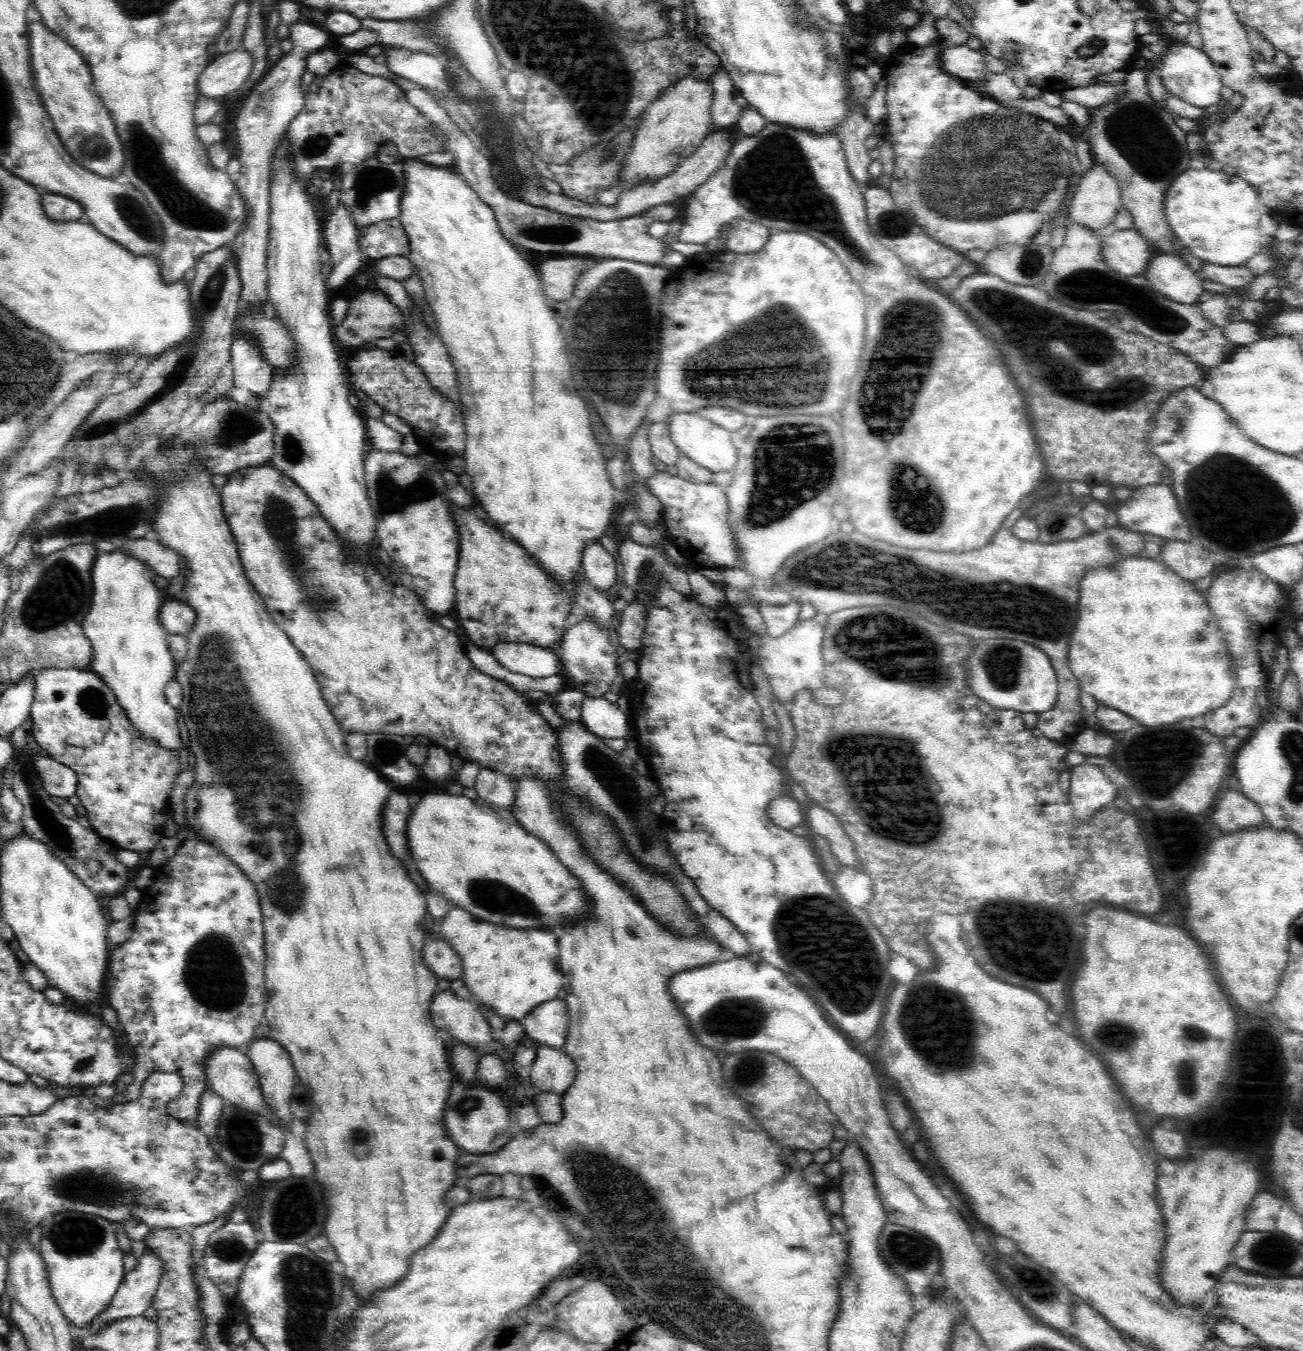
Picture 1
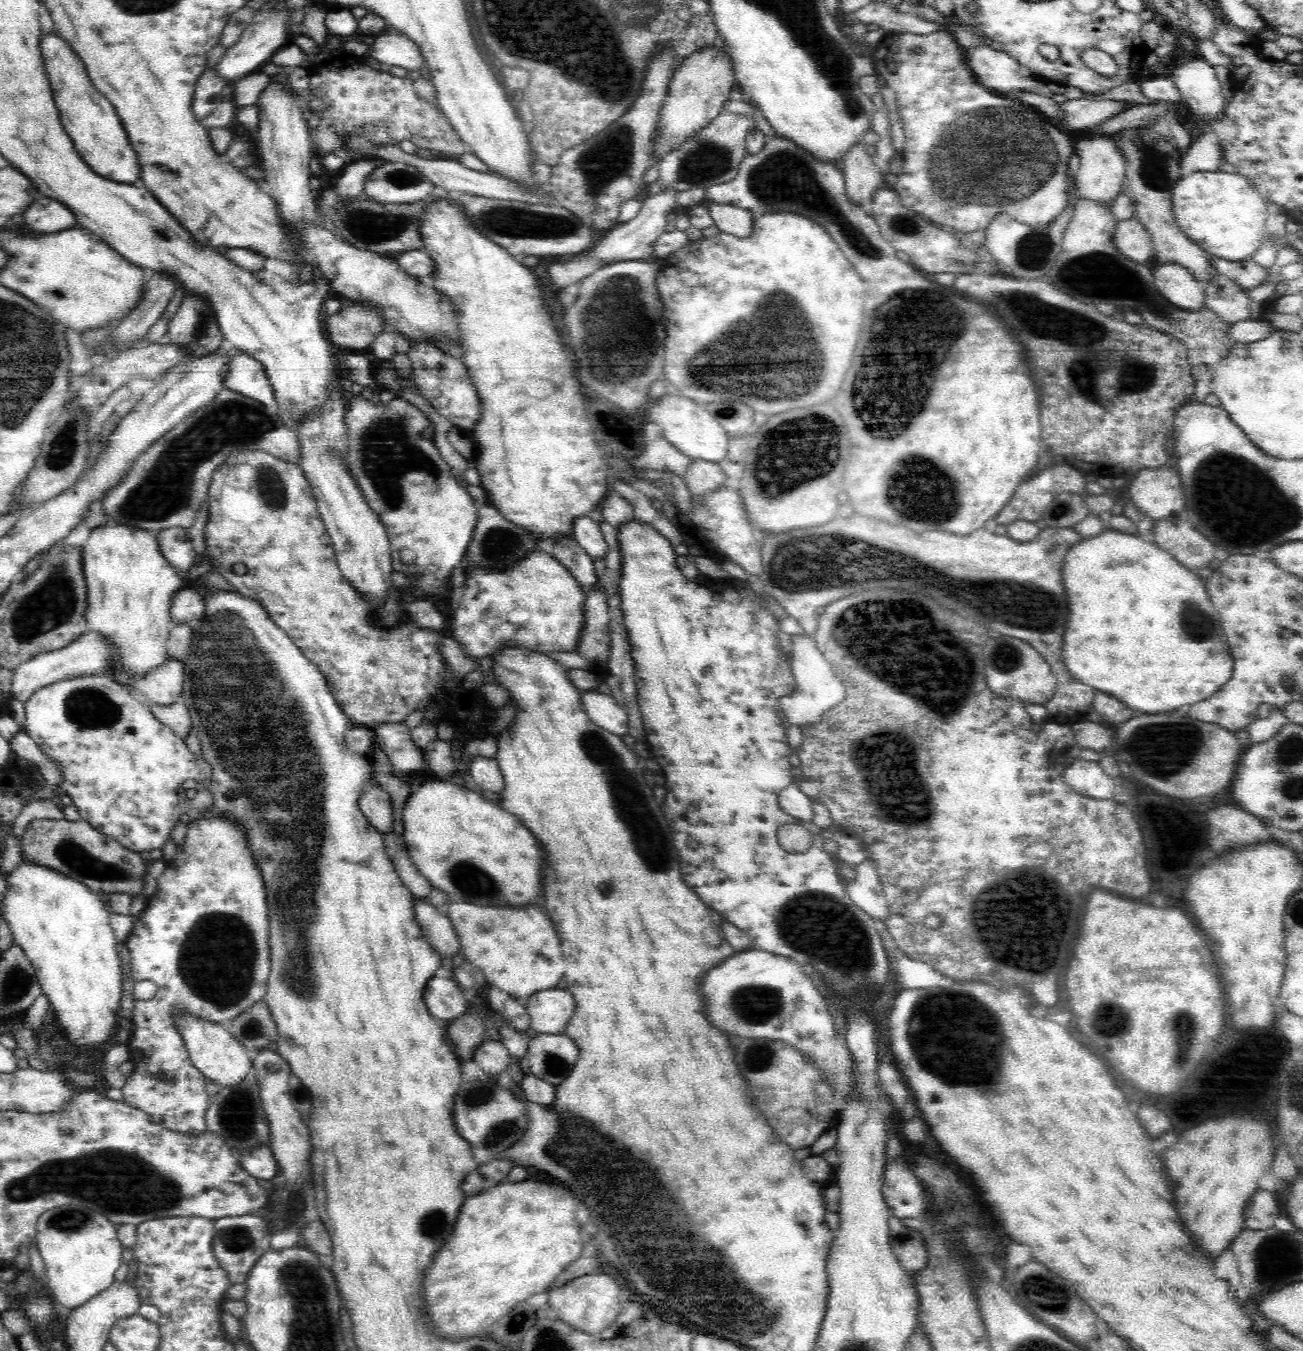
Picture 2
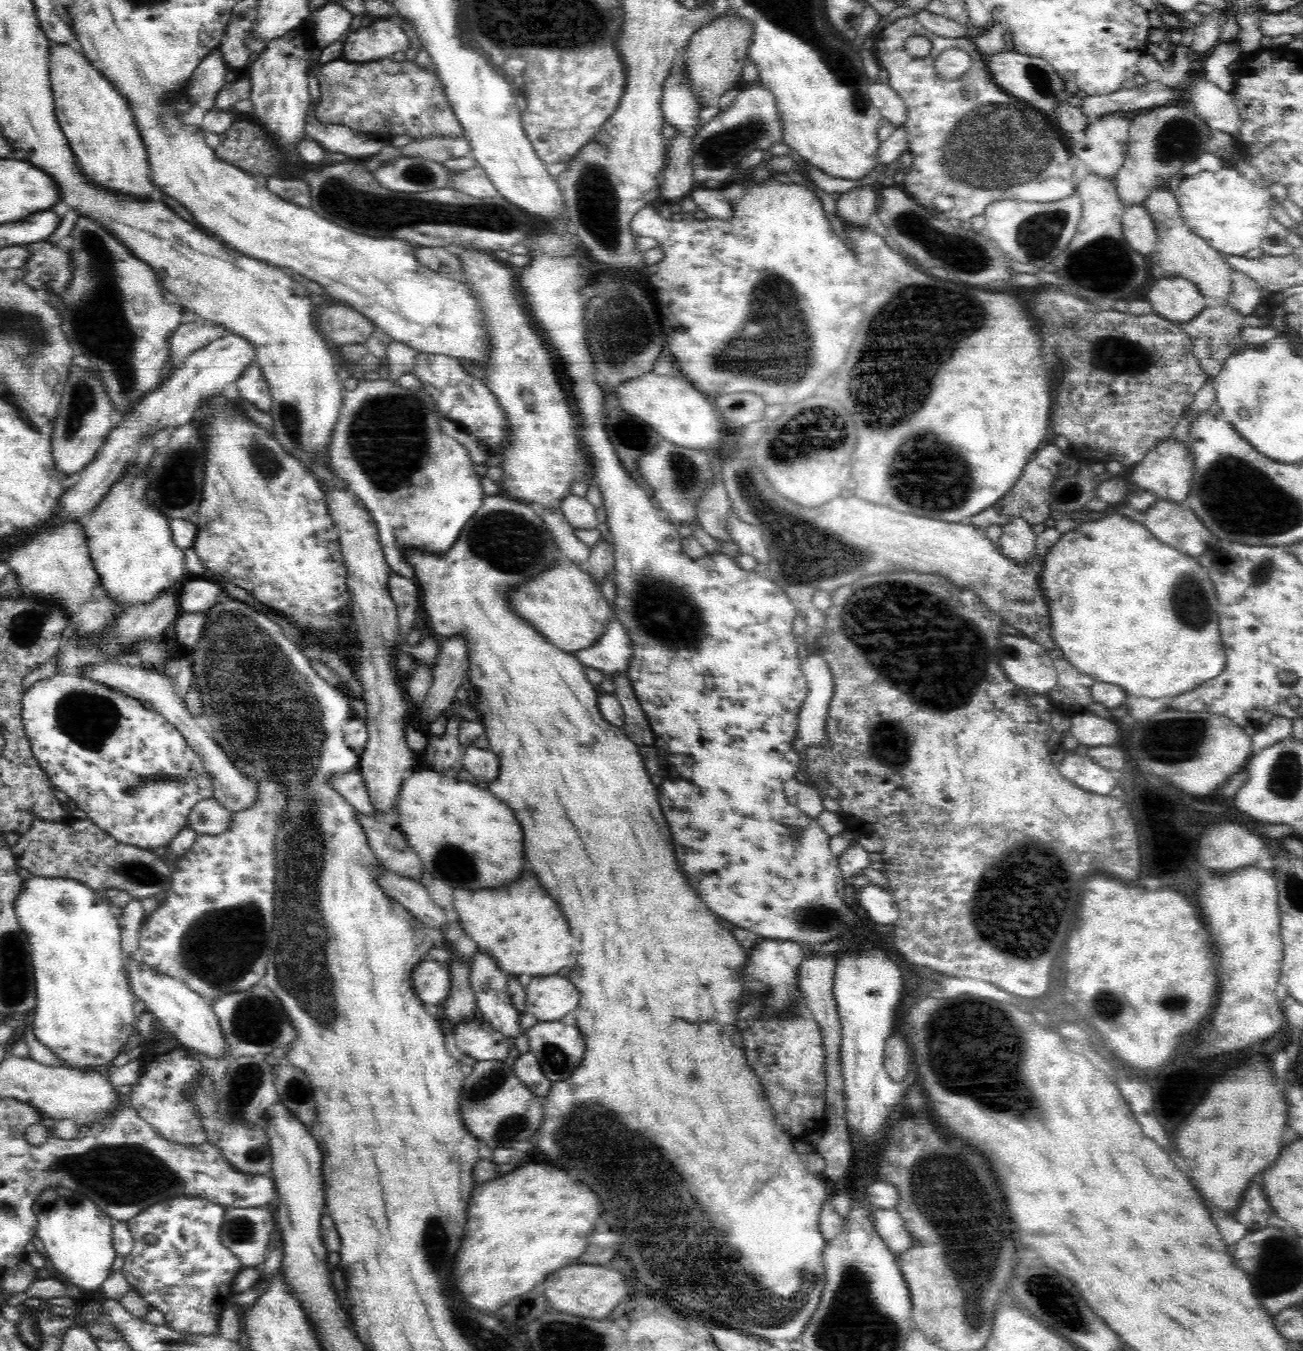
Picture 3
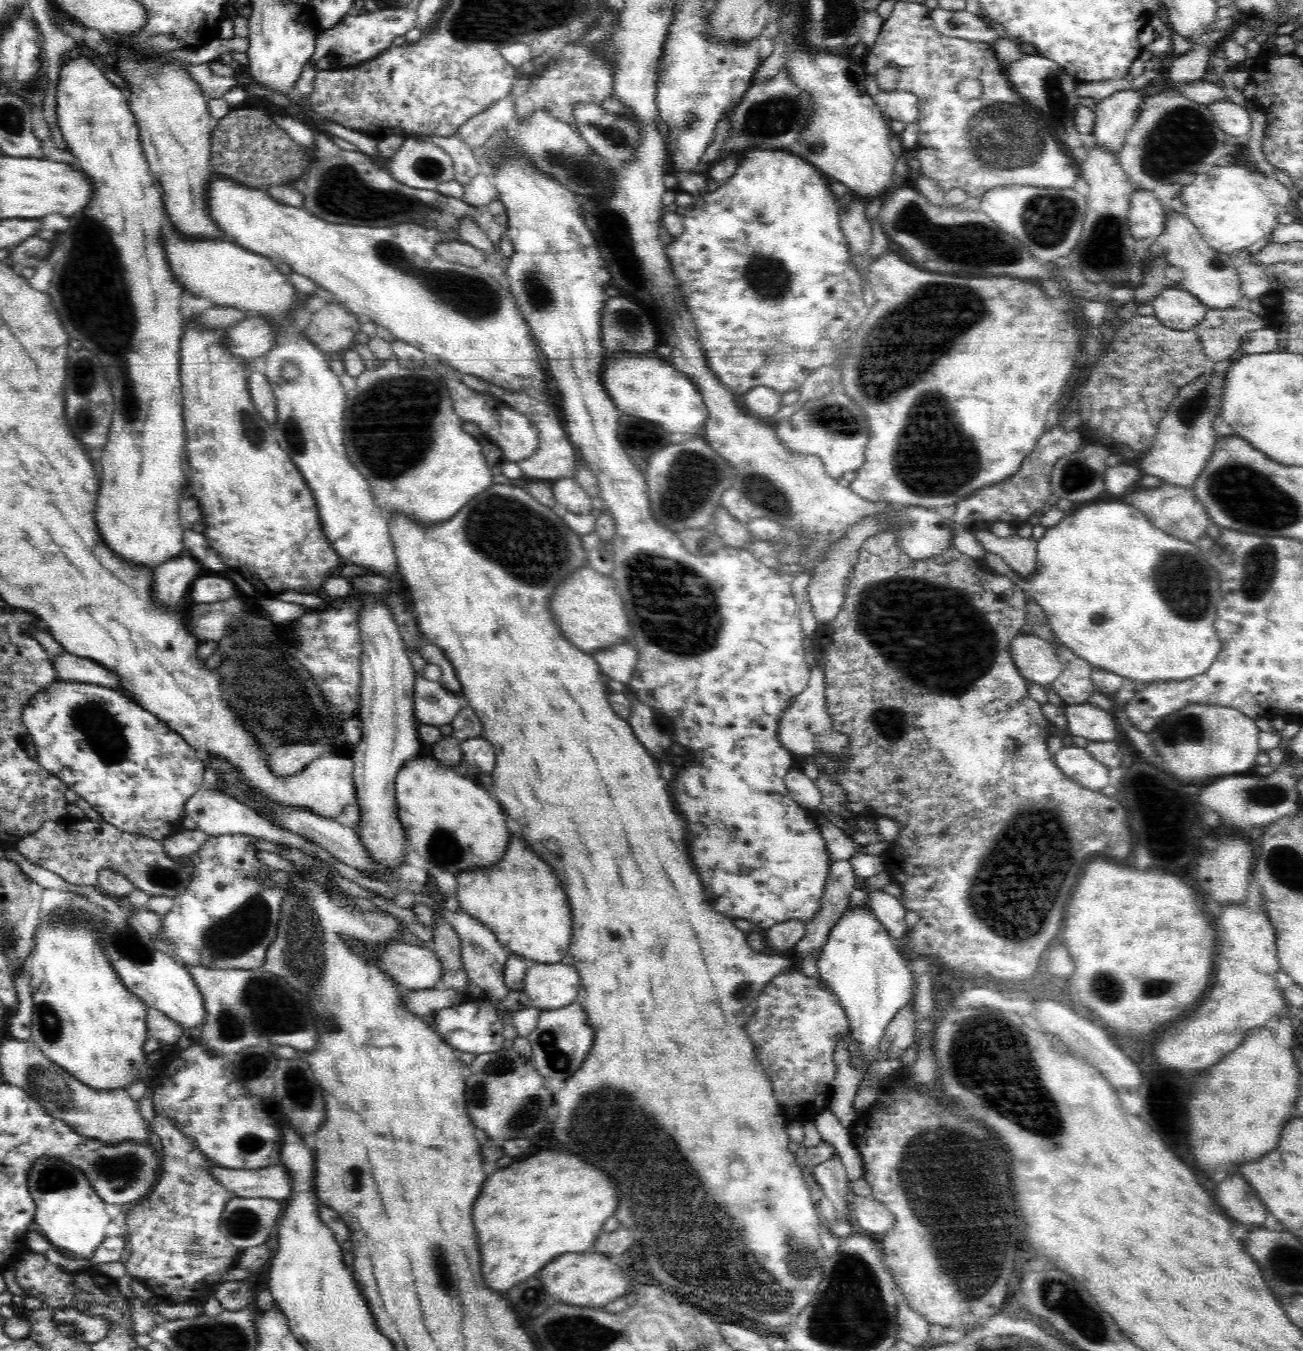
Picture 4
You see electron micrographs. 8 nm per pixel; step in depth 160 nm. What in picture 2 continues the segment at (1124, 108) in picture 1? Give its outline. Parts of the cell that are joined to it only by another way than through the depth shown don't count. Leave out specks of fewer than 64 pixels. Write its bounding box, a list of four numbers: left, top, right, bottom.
[1111,128,1215,285]

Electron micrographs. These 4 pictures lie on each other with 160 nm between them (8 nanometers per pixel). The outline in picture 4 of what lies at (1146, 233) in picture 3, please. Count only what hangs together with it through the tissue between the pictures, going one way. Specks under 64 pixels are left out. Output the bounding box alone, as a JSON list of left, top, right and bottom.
[1128,190,1167,242]

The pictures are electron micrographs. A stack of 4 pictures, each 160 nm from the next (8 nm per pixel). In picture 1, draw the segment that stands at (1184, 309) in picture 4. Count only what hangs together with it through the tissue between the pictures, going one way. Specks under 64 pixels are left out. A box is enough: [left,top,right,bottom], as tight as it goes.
[1146,254,1205,305]

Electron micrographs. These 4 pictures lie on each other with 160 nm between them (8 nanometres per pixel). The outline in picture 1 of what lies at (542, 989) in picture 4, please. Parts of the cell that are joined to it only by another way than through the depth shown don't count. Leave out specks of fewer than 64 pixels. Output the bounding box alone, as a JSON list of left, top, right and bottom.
[521,999,570,1050]

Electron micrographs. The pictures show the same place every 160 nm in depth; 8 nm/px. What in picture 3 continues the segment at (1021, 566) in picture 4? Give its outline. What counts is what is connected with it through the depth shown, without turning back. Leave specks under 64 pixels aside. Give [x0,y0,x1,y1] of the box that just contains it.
[996,517,1036,563]

